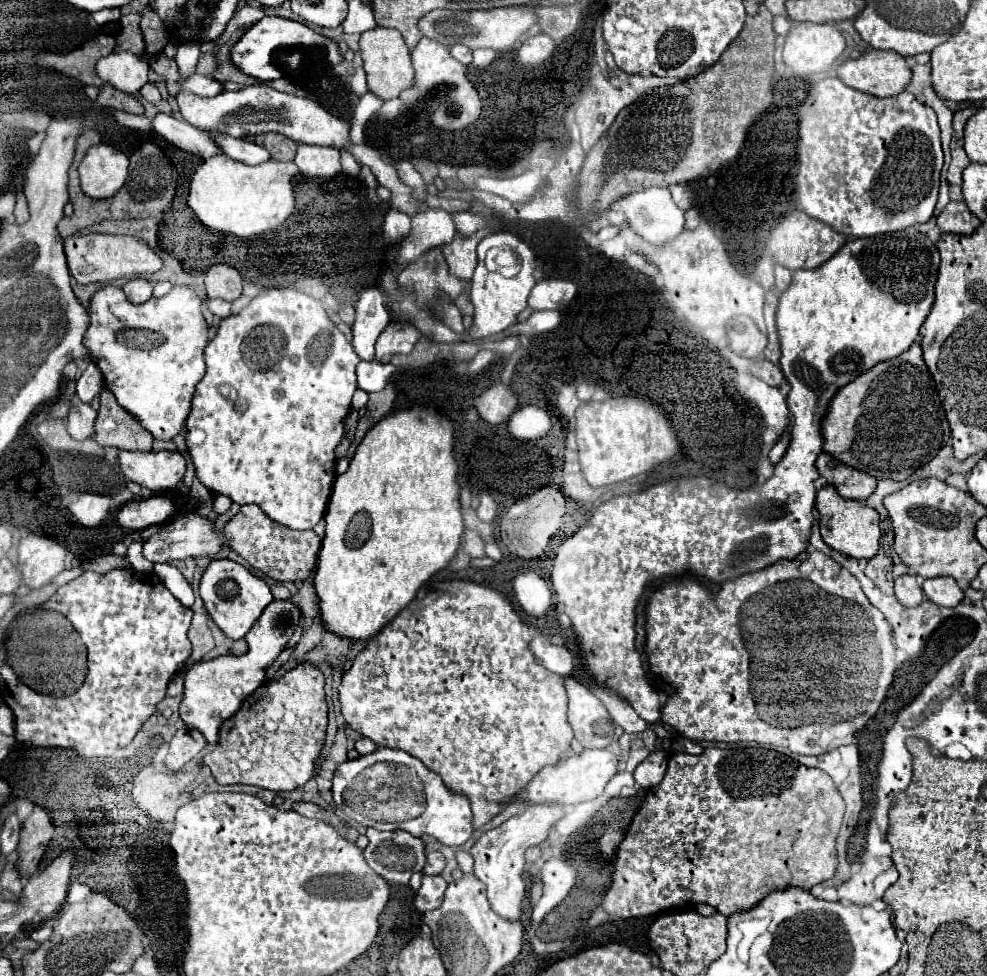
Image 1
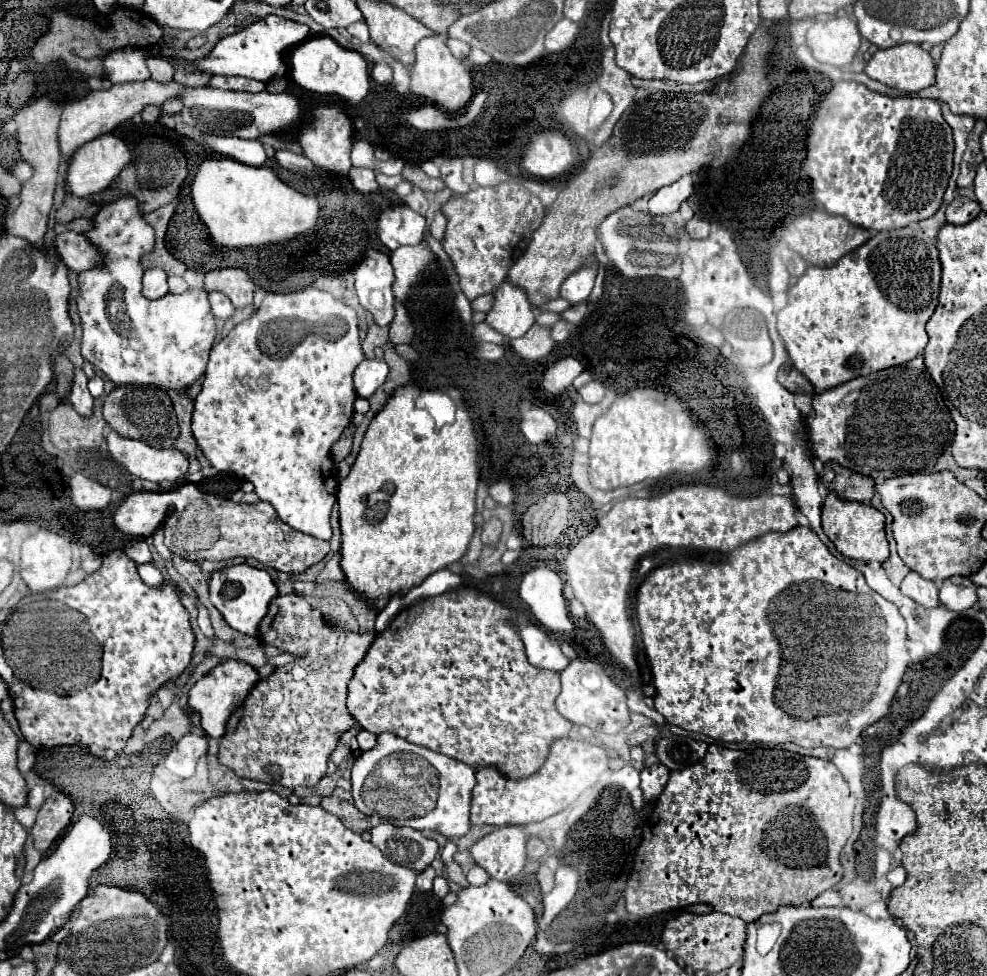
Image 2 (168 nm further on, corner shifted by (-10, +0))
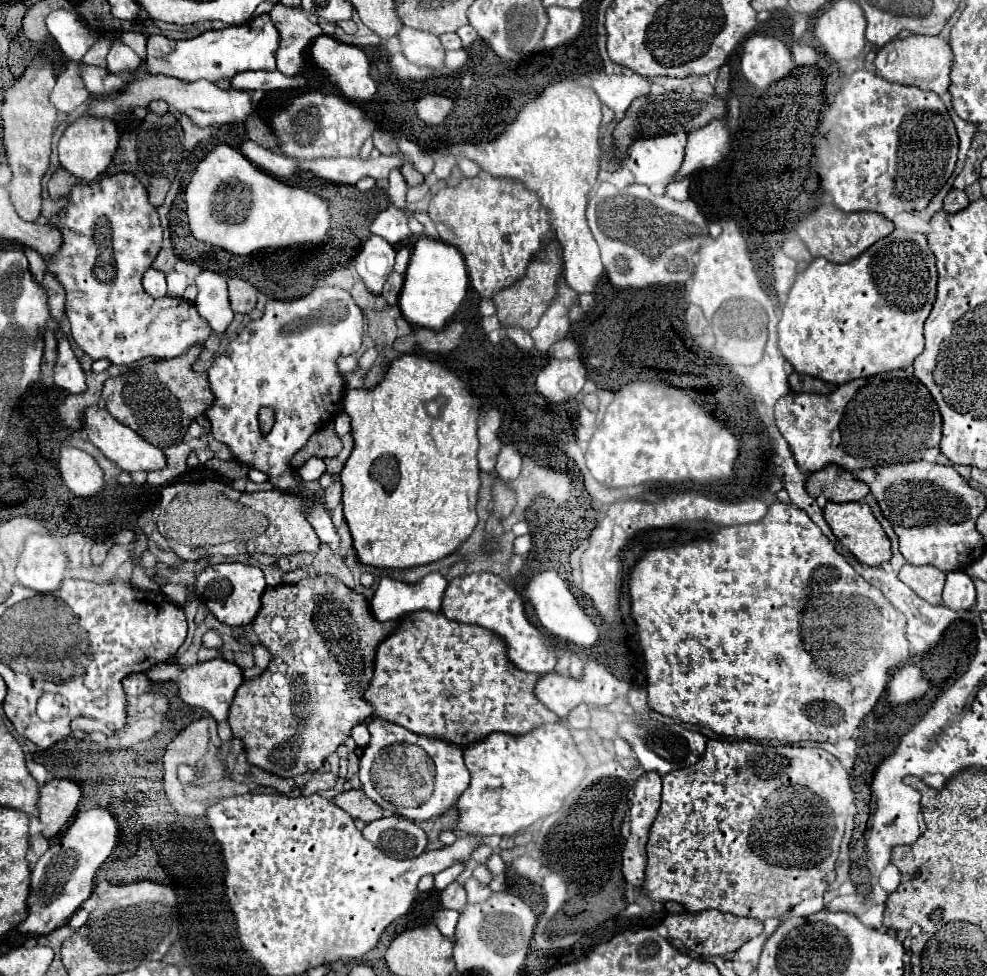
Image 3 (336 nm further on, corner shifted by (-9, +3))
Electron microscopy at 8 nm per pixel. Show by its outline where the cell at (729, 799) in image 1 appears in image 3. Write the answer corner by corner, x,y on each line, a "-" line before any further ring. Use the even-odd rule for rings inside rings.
708,740
704,756
684,770
674,770
662,776
662,806
658,816
650,828
650,838
646,844
648,852
648,866
646,866
646,882
644,882
644,896
638,894
638,900
646,904
648,912
660,910
662,902
678,902
688,912
704,912
704,910
720,910
740,916
750,916
760,922
766,918
782,916
784,912
792,910
798,902
814,896
822,896
828,886
834,882
834,862
838,858
838,846
844,834
844,824
848,814
854,810
854,794
850,788
850,774
840,764
836,756
822,748
800,748
800,746
764,746
758,742
728,742
728,740

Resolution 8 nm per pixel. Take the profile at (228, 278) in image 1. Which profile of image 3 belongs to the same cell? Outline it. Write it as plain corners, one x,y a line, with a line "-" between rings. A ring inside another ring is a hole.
228,278
230,304
236,314
250,314
256,306
256,288
242,278

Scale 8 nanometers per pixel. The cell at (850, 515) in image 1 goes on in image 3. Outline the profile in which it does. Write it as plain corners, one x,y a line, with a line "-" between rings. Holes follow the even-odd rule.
828,502
824,508
824,518
826,518
828,526
832,528
834,536
842,542
842,546
846,546
862,564
880,566
892,558
890,538
882,530
880,522
874,518
868,504
864,504
864,502
842,502
842,504

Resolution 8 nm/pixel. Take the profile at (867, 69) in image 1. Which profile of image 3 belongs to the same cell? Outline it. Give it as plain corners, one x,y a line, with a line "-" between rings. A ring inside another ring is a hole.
910,34
902,40
892,40
880,52
874,60
874,72
888,82
896,84
908,84
918,86
924,90
932,90
936,94
946,94
950,86
950,72
952,72
952,50
948,44
948,38
942,36
916,36

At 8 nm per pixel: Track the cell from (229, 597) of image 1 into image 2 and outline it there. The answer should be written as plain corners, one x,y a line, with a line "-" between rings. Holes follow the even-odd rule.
243,563
243,565
215,571
209,581
209,595
211,595
211,603
221,611
221,615
225,617
229,627
233,627
235,631
239,631
243,635
257,637
259,623
267,615
267,607
279,595
279,591
277,591
277,585
273,583
271,575
265,569
255,569
255,567
249,567

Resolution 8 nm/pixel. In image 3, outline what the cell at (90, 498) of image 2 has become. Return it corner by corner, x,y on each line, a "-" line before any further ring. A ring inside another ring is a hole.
70,444
60,446
58,470
64,484
82,498
94,496
104,486
104,474
98,462
84,450
78,450

